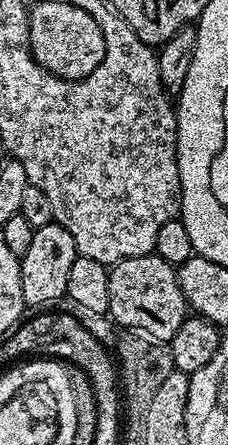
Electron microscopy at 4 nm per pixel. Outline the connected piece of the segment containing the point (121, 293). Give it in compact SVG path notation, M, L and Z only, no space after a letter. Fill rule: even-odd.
M158 254L143 255L123 259L121 263L111 264L108 272L110 281L110 305L108 315L114 322L120 323L121 328L142 329L159 339L171 341L174 333L178 333L178 325L186 318L186 304L182 297L182 289L178 285L176 267L168 263Z

